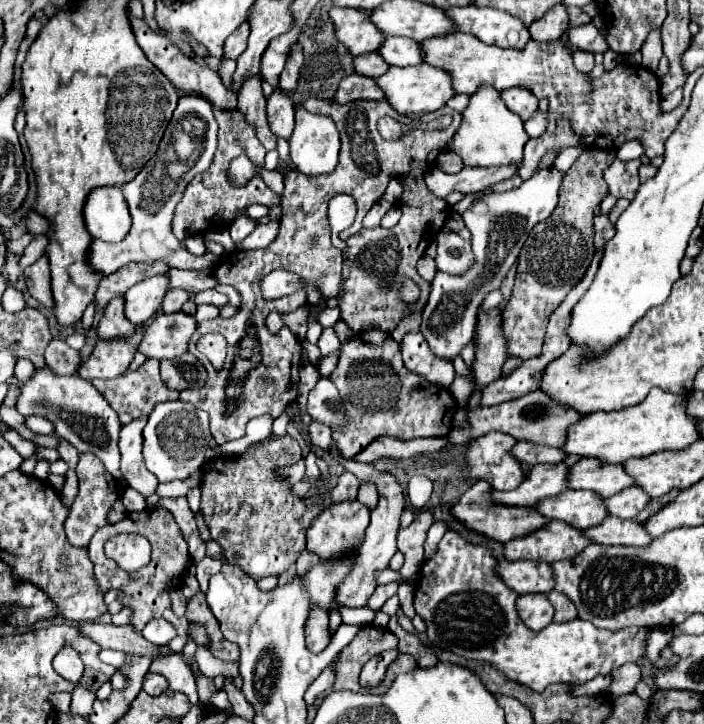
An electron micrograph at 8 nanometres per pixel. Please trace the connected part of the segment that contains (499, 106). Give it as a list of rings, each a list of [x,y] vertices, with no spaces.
[[[480,87],[478,93],[470,97],[468,109],[462,113],[462,125],[454,133],[452,143],[448,145],[450,151],[462,157],[464,165],[468,167],[494,167],[494,165],[520,165],[524,145],[530,137],[524,131],[524,125],[520,117],[508,107],[504,107],[504,101],[500,93],[494,87]]]

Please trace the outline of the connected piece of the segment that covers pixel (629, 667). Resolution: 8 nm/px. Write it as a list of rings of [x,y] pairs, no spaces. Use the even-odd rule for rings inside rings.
[[[626,663],[626,665],[618,667],[616,671],[612,671],[612,685],[610,685],[608,693],[612,697],[632,693],[638,681],[640,681],[640,667],[636,663]]]

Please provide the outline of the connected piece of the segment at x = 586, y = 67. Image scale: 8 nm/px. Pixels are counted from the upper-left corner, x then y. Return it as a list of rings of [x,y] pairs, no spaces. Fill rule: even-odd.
[[[574,51],[572,59],[574,59],[574,67],[582,73],[590,73],[594,67],[594,55],[588,51]]]

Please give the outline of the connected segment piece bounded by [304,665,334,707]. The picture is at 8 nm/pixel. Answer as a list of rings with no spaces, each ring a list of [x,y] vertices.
[[[330,665],[330,667],[328,667],[324,673],[320,673],[320,677],[308,687],[308,691],[306,691],[306,695],[304,695],[306,705],[310,707],[310,705],[314,703],[314,699],[316,699],[316,695],[322,693],[322,691],[326,691],[326,689],[330,689],[332,683],[334,683],[334,669],[332,669],[332,665]]]

